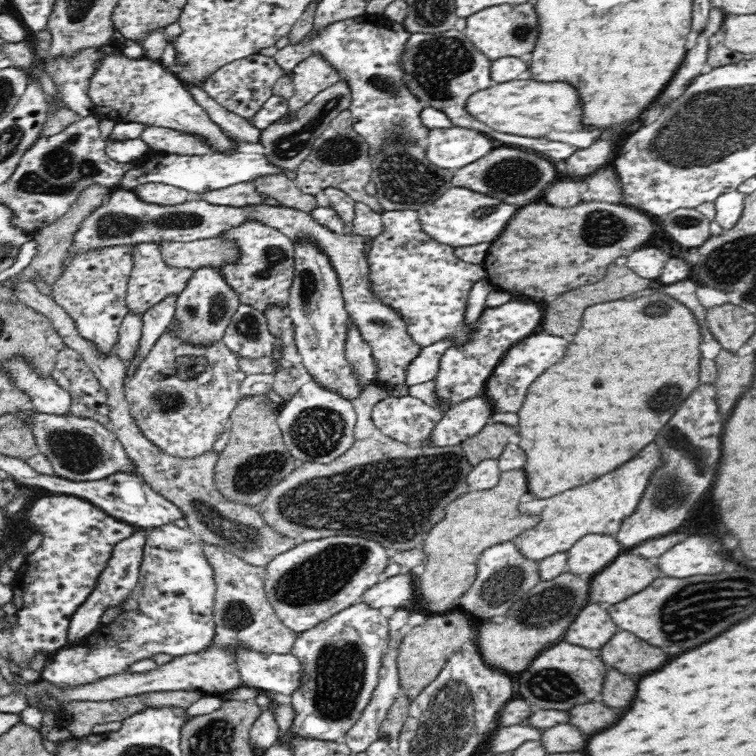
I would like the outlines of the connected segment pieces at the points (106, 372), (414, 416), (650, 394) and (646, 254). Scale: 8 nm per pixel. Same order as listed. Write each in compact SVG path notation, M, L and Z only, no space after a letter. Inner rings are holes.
M20 280L12 291L18 295L18 300L49 318L65 346L78 351L83 356L84 362L96 375L108 394L107 404L108 409L110 409L110 414L108 414L110 420L108 420L107 426L115 429L126 454L135 462L137 474L142 476L154 492L161 494L182 511L183 518L188 523L188 528L202 542L221 546L248 564L262 567L272 562L278 554L296 546L294 538L282 535L268 526L257 507L238 504L220 494L220 491L215 487L213 477L219 457L214 451L208 450L208 452L194 456L194 458L180 458L162 452L145 438L138 428L137 422L129 413L129 405L126 403L125 396L127 363L120 359L116 352L104 355L104 353L100 353L100 349L94 343L80 337L74 319L52 296L40 293L38 287L32 281Z
M410 395L403 398L390 396L373 406L371 417L376 428L382 434L408 445L421 444L421 446L427 446L428 440L432 436L430 432L434 430L435 424L438 424L438 421L442 418L442 412L439 412L437 408L424 405L422 401Z
M664 286L652 288L652 294L650 296L640 296L640 298L632 298L632 300L602 302L598 306L586 308L584 310L584 318L582 318L582 326L580 326L578 334L574 336L574 340L570 342L570 346L568 346L562 362L554 364L550 370L546 370L534 382L534 386L530 386L528 396L526 396L526 402L524 402L522 410L518 412L518 416L520 416L520 430L518 430L518 434L522 436L520 448L528 456L528 462L526 462L524 470L530 472L530 476L528 476L530 478L528 492L538 498L550 498L560 494L560 492L570 490L574 486L592 482L594 478L598 478L598 476L602 476L602 474L618 468L620 464L628 462L630 458L634 458L634 454L638 454L646 444L650 444L654 440L654 436L670 420L670 416L674 416L674 410L678 410L678 406L682 404L682 400L686 400L700 386L700 380L698 380L698 368L700 368L700 358L702 358L700 356L700 344L702 344L702 334L700 334L698 320L694 318L694 314L686 306L682 306L672 296L668 296L664 292Z
M650 244L640 249L635 249L634 254L630 254L628 256L627 265L636 273L638 276L644 278L650 278L650 280L656 280L662 274L662 270L666 262L670 260L671 256L666 252L662 252L662 250L658 250L658 248L650 248L650 246L656 246L656 244Z

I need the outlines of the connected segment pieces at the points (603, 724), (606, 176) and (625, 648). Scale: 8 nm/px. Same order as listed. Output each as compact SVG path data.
M588 702L578 708L570 708L568 713L570 713L569 723L578 726L586 734L598 734L618 720L614 710L600 702Z
M598 170L592 176L586 178L588 182L588 192L584 192L584 200L592 202L620 202L623 200L623 191L620 188L618 178L614 178L612 170Z
M622 630L602 648L602 660L622 674L646 674L662 668L668 662L668 654Z

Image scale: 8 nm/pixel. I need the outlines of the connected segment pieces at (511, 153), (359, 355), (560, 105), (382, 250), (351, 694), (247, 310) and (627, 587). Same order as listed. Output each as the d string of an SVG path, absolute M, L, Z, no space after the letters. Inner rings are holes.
M496 147L483 158L462 166L453 173L452 187L461 187L497 198L506 204L532 204L540 200L542 192L548 188L548 184L556 178L554 164L548 164L544 158L536 156L536 153L526 152L514 147Z
M352 319L349 320L347 328L345 357L362 388L377 384L378 365L372 357L372 349L362 339L362 335L360 335L360 331Z
M534 79L514 80L493 84L490 88L474 92L466 111L496 133L544 138L548 132L578 132L586 130L582 124L582 104L578 90L568 82L540 82Z
M391 210L381 214L383 230L373 238L368 254L371 291L382 304L390 306L406 323L410 338L424 348L451 338L453 344L466 344L474 332L474 325L464 321L467 296L473 284L487 276L481 264L463 262L454 253L455 248L434 241L422 231L417 210Z
M366 602L354 604L345 610L334 614L325 622L297 634L297 640L292 646L292 653L302 666L302 684L291 694L294 707L294 724L291 738L312 738L330 742L341 741L353 727L370 702L372 691L376 688L382 671L381 658L390 646L388 627L389 620L380 614L378 609L371 608Z
M240 303L225 330L223 341L236 356L253 359L271 357L280 339L269 331L262 311Z
M624 552L606 568L593 575L589 586L589 603L616 605L642 592L660 576L656 564L643 556Z

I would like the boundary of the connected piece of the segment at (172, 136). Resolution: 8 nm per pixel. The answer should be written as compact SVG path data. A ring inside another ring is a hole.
M146 125L140 139L146 142L152 151L170 155L195 156L216 152L206 141L166 127Z

